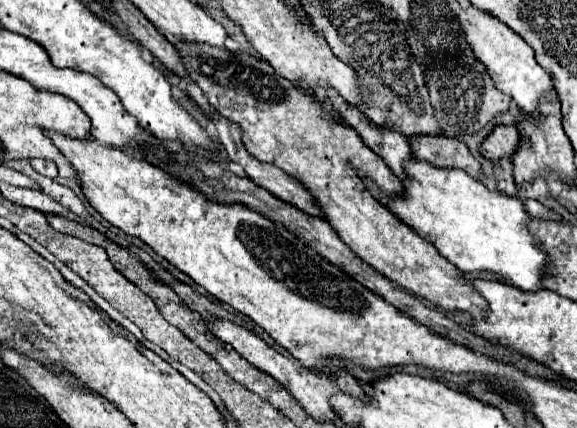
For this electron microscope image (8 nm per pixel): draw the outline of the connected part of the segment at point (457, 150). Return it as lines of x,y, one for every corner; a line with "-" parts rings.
418,134
418,142
414,140
416,136
410,138
414,158
426,160
440,168
460,168
476,180
482,178
478,160
470,154
468,146
462,140
448,138
444,134

